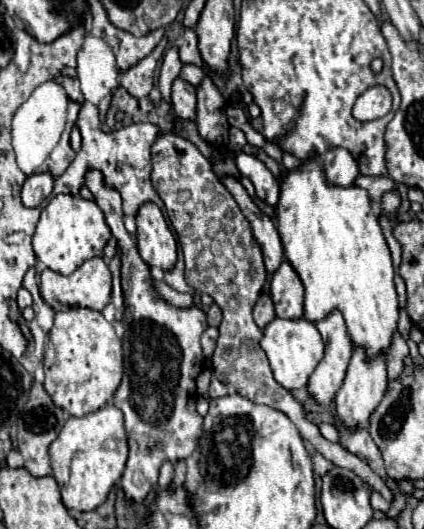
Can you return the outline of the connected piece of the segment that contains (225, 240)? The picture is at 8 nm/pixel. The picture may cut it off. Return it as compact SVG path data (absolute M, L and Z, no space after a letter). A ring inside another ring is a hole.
M158 133L152 145L152 185L164 201L170 223L178 235L178 243L182 247L186 261L186 283L200 293L208 293L224 315L218 327L220 337L216 343L216 351L212 355L214 377L226 383L230 391L254 403L268 405L272 409L286 413L286 417L290 417L290 421L300 431L302 439L308 441L318 453L322 453L336 467L354 471L388 503L392 503L392 489L362 459L344 451L340 445L326 441L320 435L318 427L304 419L302 405L290 395L290 391L278 385L272 377L268 359L260 347L262 331L256 327L252 319L254 303L258 301L266 285L266 267L262 261L262 251L260 245L254 241L250 223L238 209L238 203L222 185L218 175L212 171L212 163L188 139L176 133ZM182 193L188 193L186 201L180 201Z

